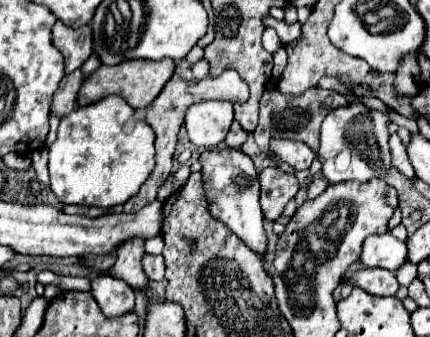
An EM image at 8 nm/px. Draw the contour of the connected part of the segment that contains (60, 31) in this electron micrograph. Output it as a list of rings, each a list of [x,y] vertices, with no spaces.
[[[58,20],[52,30],[52,42],[66,58],[66,72],[72,72],[92,54],[92,28],[88,24],[82,28],[70,28]]]

